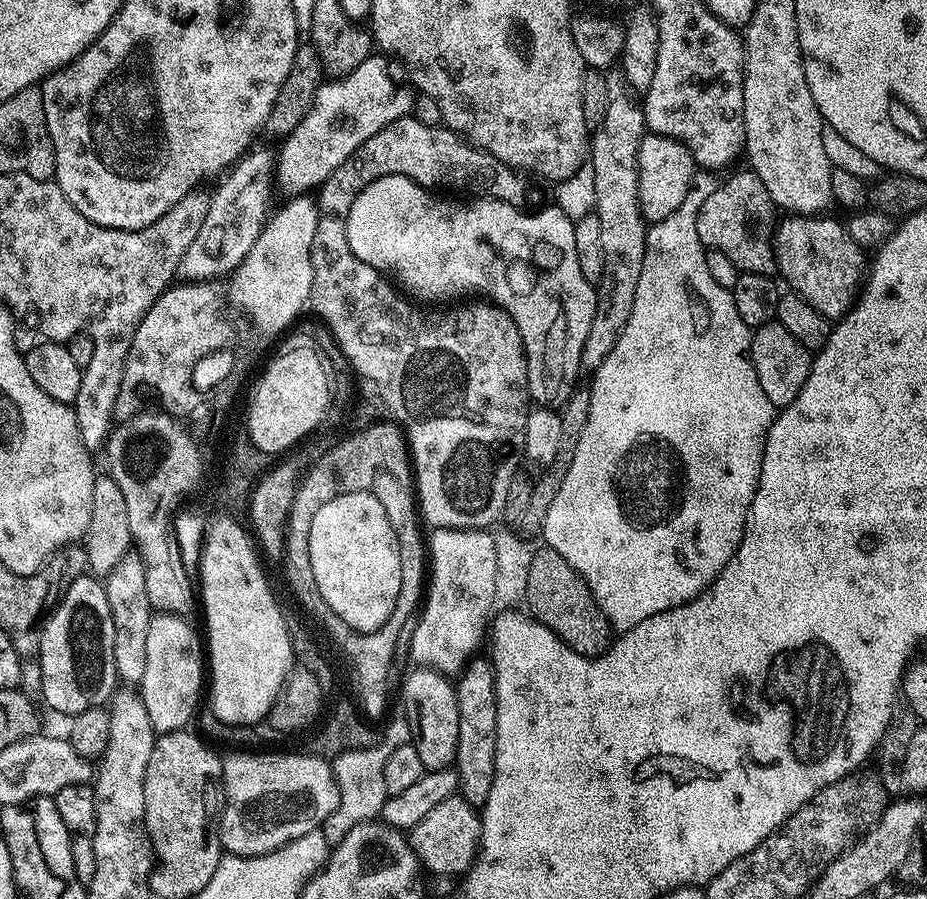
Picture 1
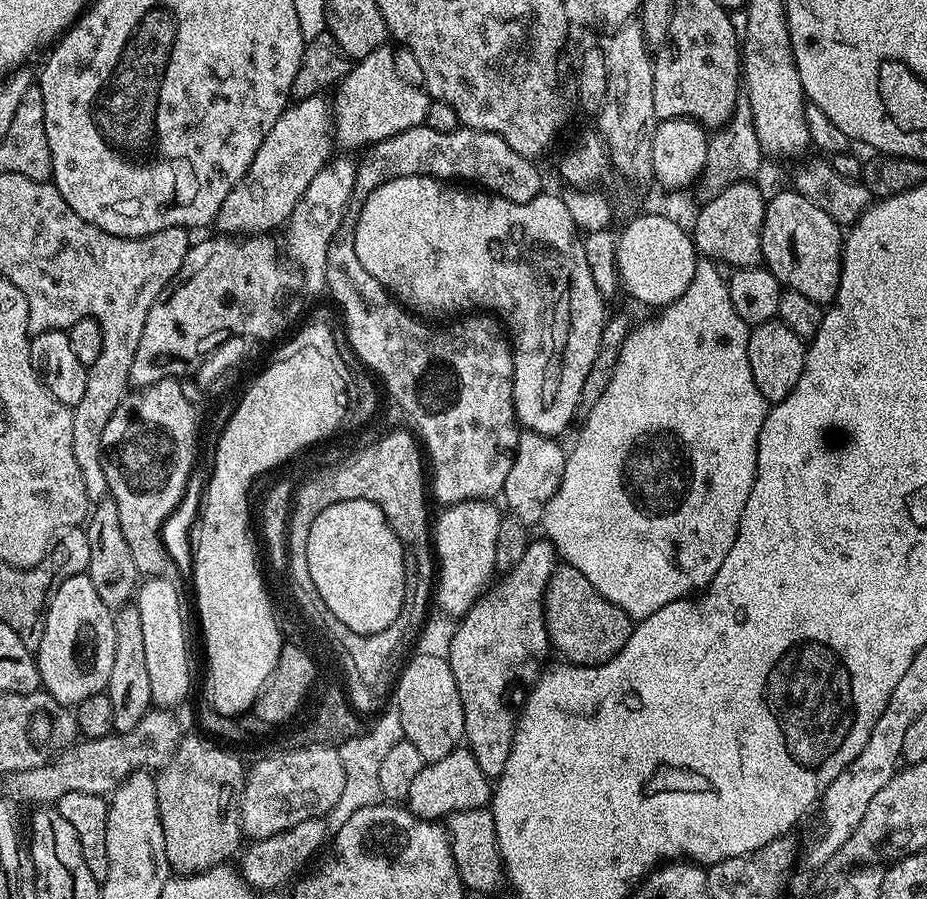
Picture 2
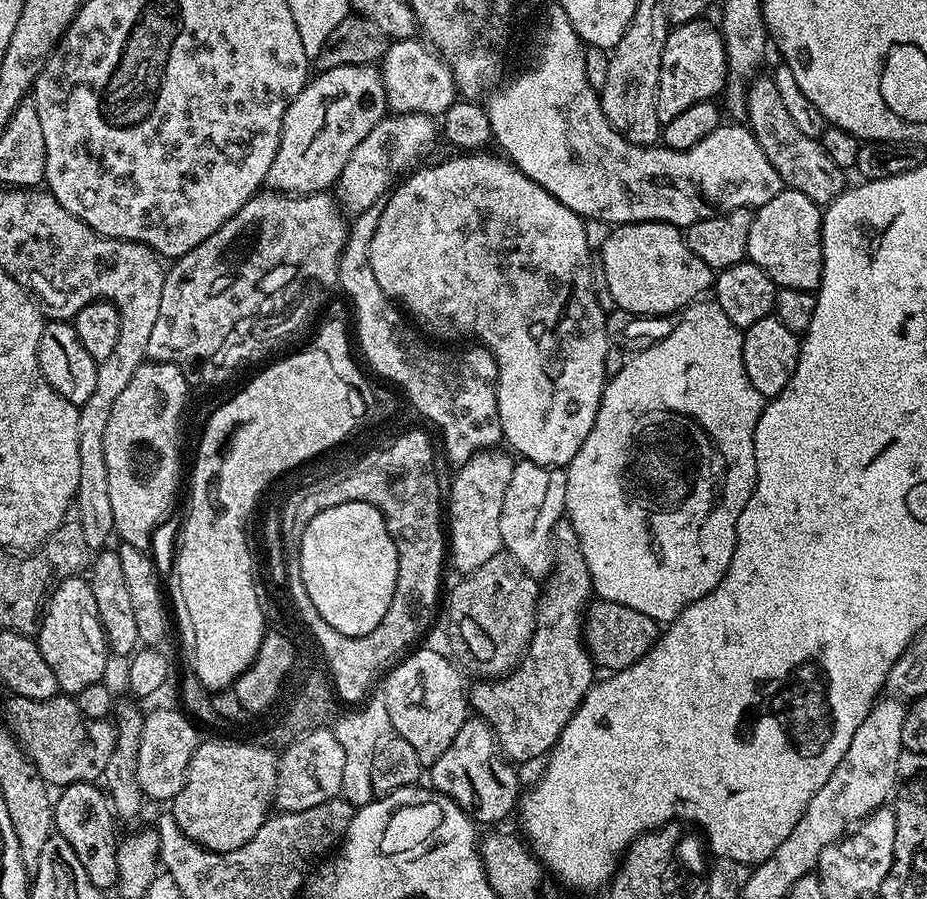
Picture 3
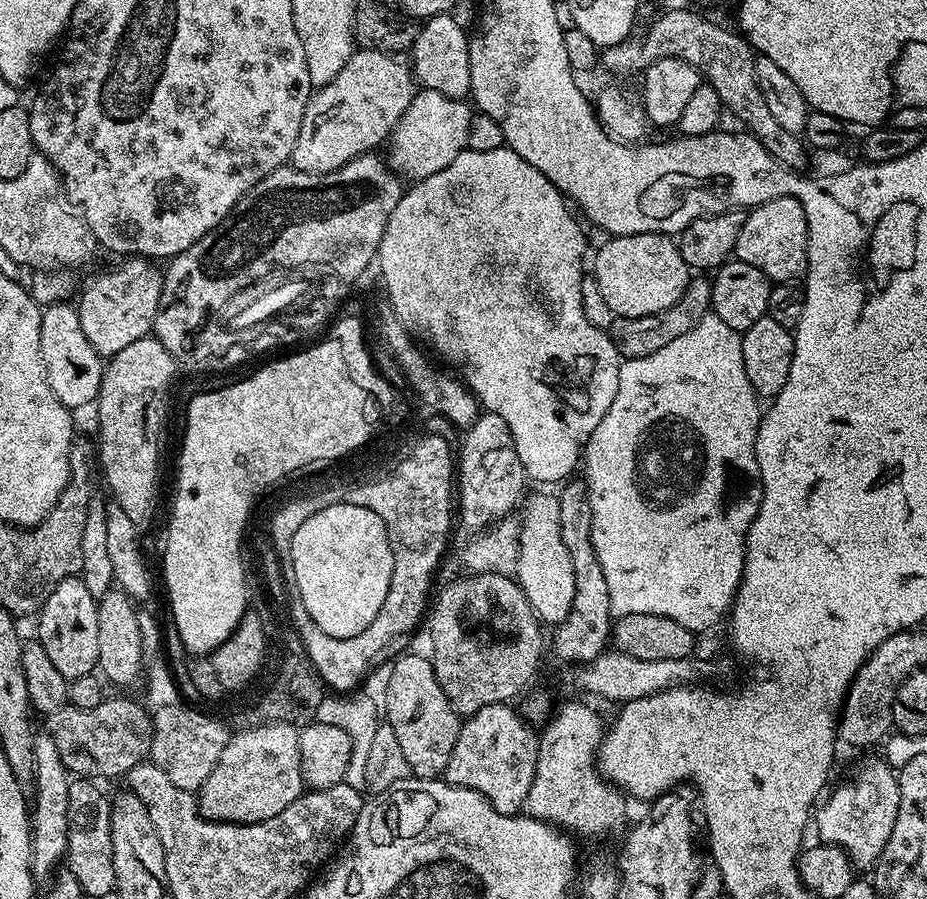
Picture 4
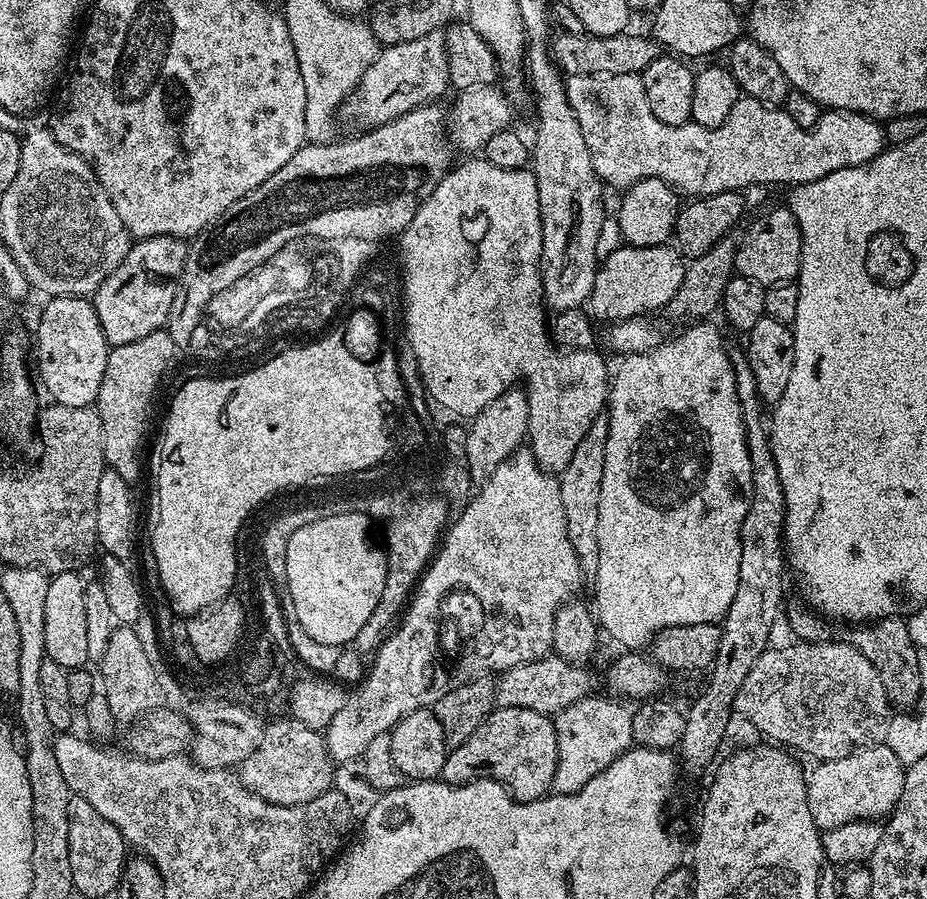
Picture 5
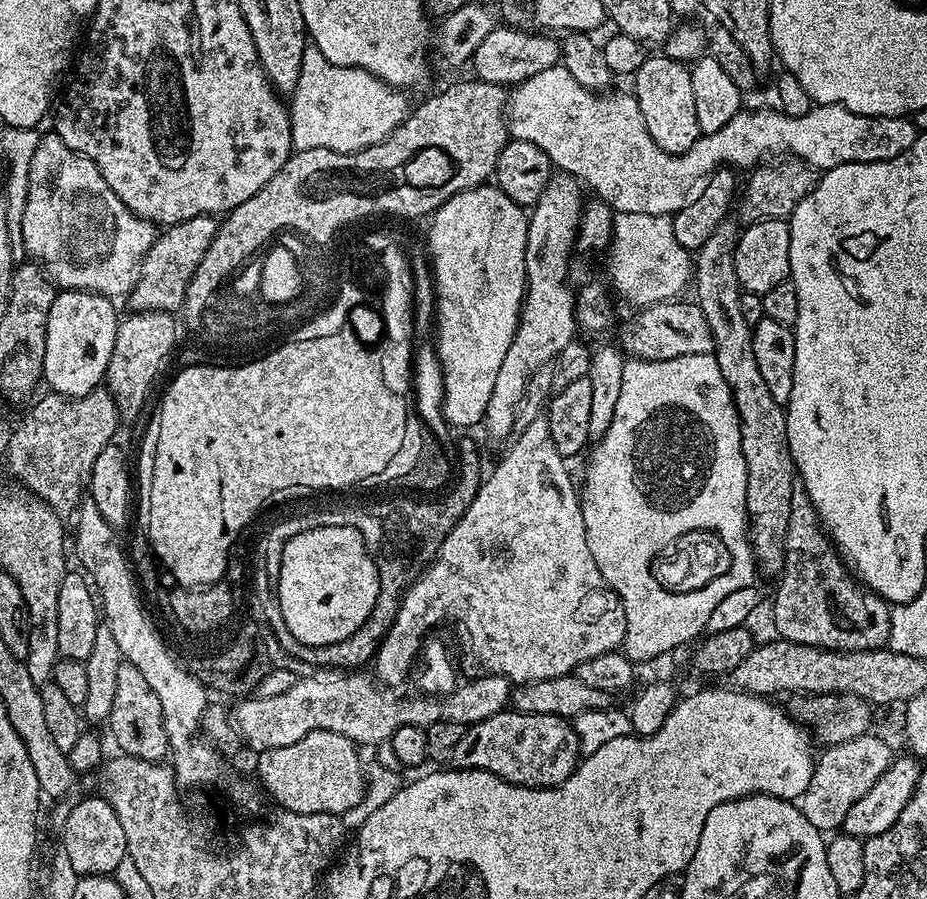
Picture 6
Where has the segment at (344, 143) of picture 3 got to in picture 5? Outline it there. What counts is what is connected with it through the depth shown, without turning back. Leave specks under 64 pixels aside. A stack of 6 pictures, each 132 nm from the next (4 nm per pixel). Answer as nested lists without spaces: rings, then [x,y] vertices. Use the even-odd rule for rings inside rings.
[[[444,32],[425,34],[412,42],[399,42],[397,45],[381,47],[380,52],[370,62],[362,74],[360,83],[346,101],[348,116],[365,129],[377,128],[394,118],[402,118],[410,110],[423,104],[439,101],[444,91],[449,91],[448,59]]]

